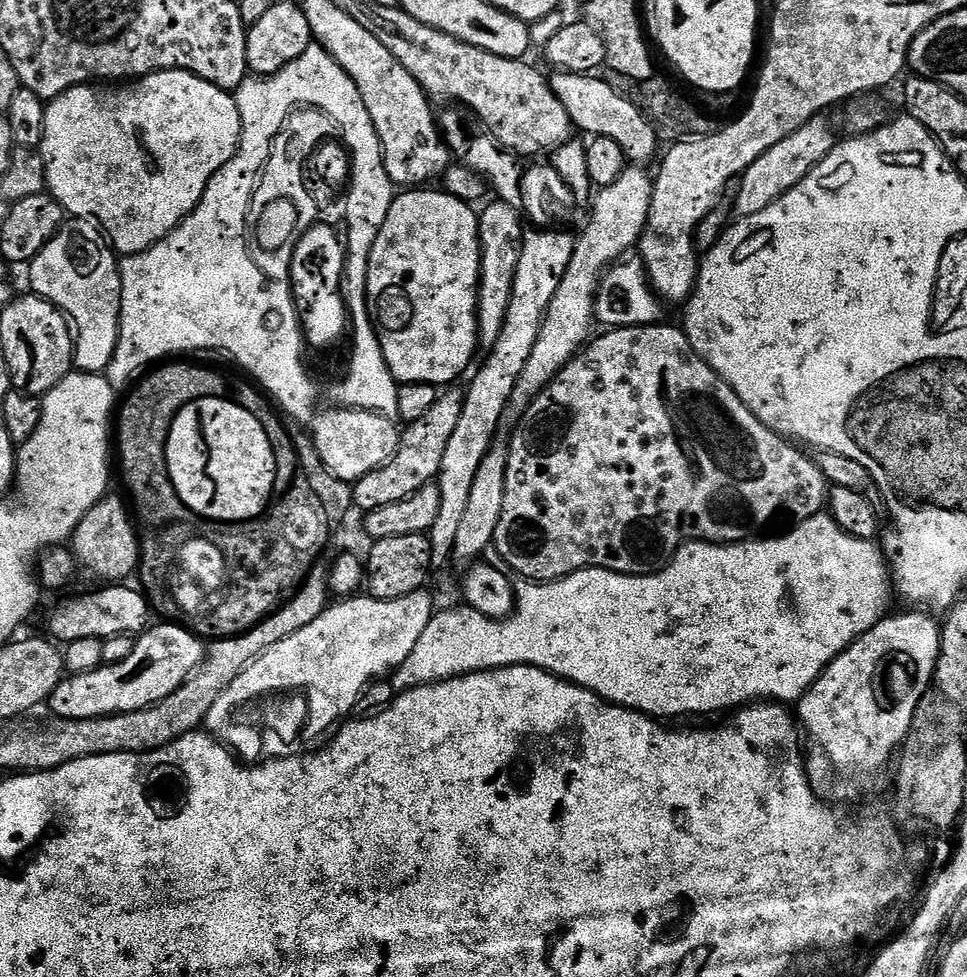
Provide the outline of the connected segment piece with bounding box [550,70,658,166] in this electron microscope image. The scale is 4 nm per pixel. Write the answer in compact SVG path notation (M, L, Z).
M553 71L550 76L550 83L554 94L566 106L566 112L570 114L573 125L589 137L605 136L614 138L618 146L622 146L625 157L633 165L647 165L647 160L655 161L656 144L658 137L652 123L640 113L640 107L627 95L624 96L612 84L599 80L599 75L585 74L582 72Z

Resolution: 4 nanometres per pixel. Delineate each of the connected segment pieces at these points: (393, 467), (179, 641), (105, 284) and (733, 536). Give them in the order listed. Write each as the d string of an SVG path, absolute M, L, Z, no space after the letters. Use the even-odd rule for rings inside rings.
M452 390L441 391L428 413L399 433L396 452L382 467L352 484L352 503L357 509L361 508L361 513L367 514L382 506L394 506L394 502L410 498L410 494L422 490L439 477L442 457L446 455L446 446L458 426L458 418L462 418L464 405L463 391L448 391Z
M156 622L135 637L134 654L117 664L104 664L92 672L77 672L60 681L47 707L61 720L89 720L149 708L174 694L178 686L204 661L206 644L201 637L175 622Z
M68 218L56 231L56 236L27 265L31 291L49 300L68 317L74 329L74 364L81 372L107 373L116 353L120 337L120 266L118 256L110 247L103 231L91 219Z
M661 322L659 324L641 324L639 328L614 328L605 331L605 333L605 336L598 337L596 341L593 339L583 351L573 356L569 364L556 375L555 380L553 380L547 388L543 388L541 392L539 392L536 399L532 401L531 406L519 417L520 425L517 426L516 433L513 434L512 440L510 439L510 443L508 444L506 498L502 502L502 518L498 518L498 530L496 531L496 539L494 541L494 552L497 552L497 554L505 560L503 563L507 565L517 577L520 575L520 578L528 582L547 582L549 580L560 580L563 576L569 576L575 572L580 572L583 568L604 568L607 572L623 572L630 576L650 576L654 572L659 572L665 564L672 563L672 557L676 555L676 551L679 548L683 548L684 545L689 542L738 544L745 540L759 537L761 533L763 533L760 531L762 531L764 527L778 527L780 524L780 516L784 520L792 520L788 522L799 522L802 520L809 520L812 516L819 516L825 511L828 503L830 485L828 481L824 479L822 470L817 466L815 459L813 459L811 455L803 456L803 454L799 452L801 449L797 447L795 443L789 442L781 433L766 427L765 424L748 409L746 402L742 402L742 398L738 398L738 394L734 394L732 385L726 383L723 376L719 376L719 374L692 349L692 341L690 337L684 333L683 327L676 326L676 328L671 328L668 322Z

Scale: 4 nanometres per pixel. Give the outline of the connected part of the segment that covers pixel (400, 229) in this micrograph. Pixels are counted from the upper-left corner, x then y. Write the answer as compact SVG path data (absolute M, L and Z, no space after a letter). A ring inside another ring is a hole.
M404 190L400 197L397 195L395 199L391 201L392 205L389 206L388 212L383 213L380 228L376 231L376 237L374 238L374 246L370 250L368 255L368 314L374 321L374 327L376 330L376 337L380 339L380 345L382 346L382 354L386 358L386 366L392 372L392 377L396 379L400 384L435 384L437 386L448 386L451 380L456 380L464 371L467 373L469 369L473 367L472 359L476 356L476 348L480 344L480 323L478 322L478 314L476 313L476 307L478 306L478 298L476 293L480 291L480 217L477 209L473 207L467 200L460 200L457 196L450 195L449 192L443 190L437 190L437 192L428 192L432 190Z

